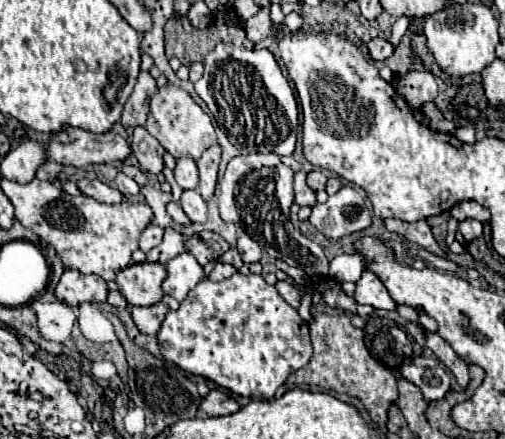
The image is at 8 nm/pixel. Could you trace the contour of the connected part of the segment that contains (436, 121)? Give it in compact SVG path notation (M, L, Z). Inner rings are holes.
M435 103L423 105L423 111L425 111L425 115L429 117L429 129L441 131L441 133L449 133L449 135L455 133L455 125L441 115L441 111L435 107Z

